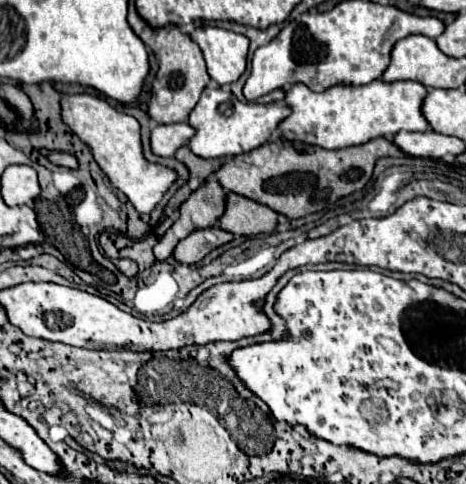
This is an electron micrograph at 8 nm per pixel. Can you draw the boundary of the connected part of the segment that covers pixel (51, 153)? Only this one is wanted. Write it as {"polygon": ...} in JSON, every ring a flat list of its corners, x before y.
{"polygon":[[39,150,51,164,55,166,65,166,65,168,79,168,79,162,77,162,77,156,73,154,67,154,67,152,59,152,59,150]]}

